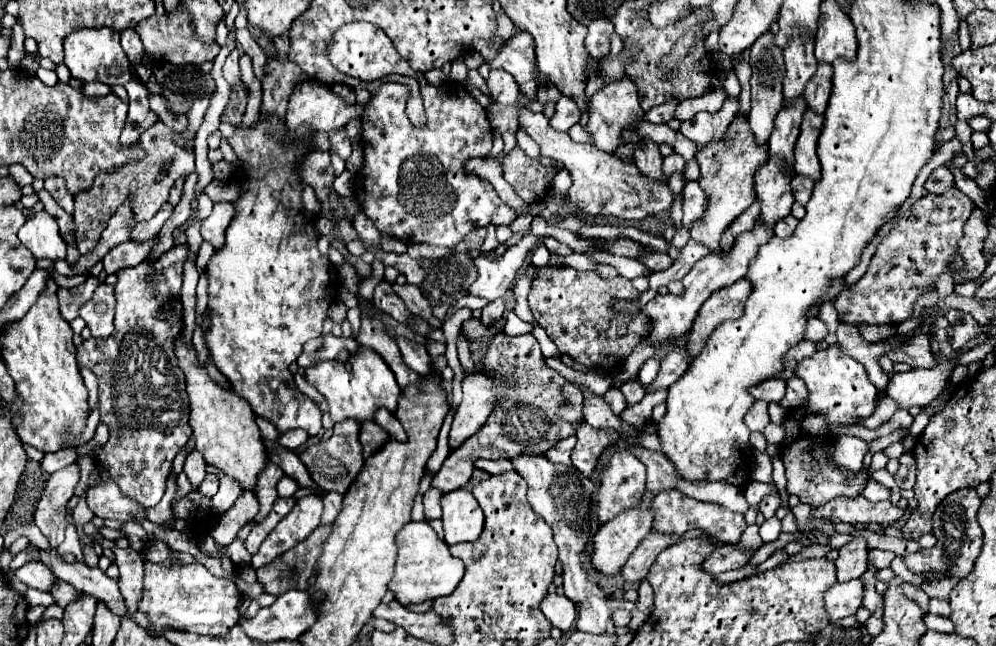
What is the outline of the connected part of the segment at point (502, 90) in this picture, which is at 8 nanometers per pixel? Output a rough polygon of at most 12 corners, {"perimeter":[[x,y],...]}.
{"perimeter":[[491,71],[487,85],[493,101],[517,103],[513,75]]}

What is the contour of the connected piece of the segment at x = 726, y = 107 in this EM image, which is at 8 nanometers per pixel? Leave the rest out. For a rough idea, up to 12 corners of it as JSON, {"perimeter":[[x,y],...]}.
{"perimeter":[[727,97],[721,111],[701,111],[679,131],[697,145],[723,139],[739,111]]}

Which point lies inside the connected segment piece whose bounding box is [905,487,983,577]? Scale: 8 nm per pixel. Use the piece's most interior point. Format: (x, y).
(959, 538)

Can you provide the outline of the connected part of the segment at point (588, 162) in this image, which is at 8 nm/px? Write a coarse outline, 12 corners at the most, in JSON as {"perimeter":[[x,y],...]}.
{"perimeter":[[543,113],[519,123],[573,177],[583,215],[641,221],[675,193],[593,145],[573,143]]}

